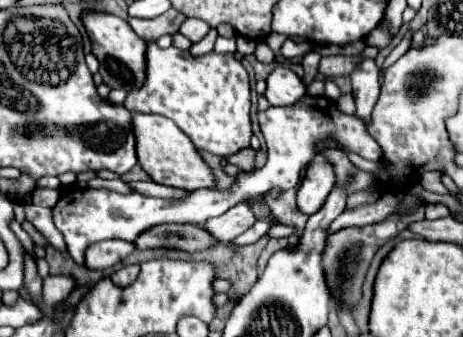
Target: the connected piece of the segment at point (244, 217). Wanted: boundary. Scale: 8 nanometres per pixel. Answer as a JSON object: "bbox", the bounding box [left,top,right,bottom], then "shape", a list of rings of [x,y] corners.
{"bbox":[203,205,256,243],"shape":[[[235,205],[227,213],[207,219],[207,223],[203,227],[205,227],[205,231],[209,231],[209,235],[213,239],[231,243],[237,235],[244,233],[255,221],[256,218],[253,217],[253,213],[249,211],[247,205]]]}

